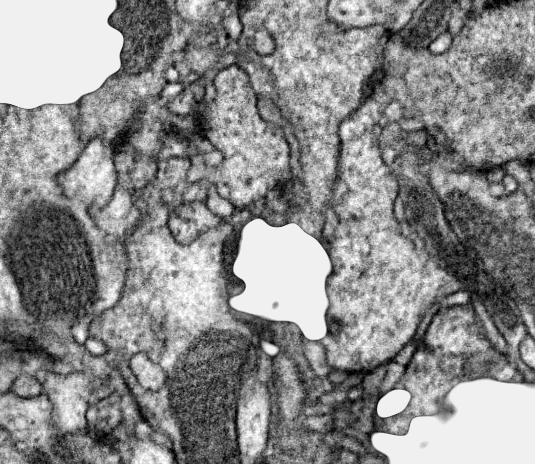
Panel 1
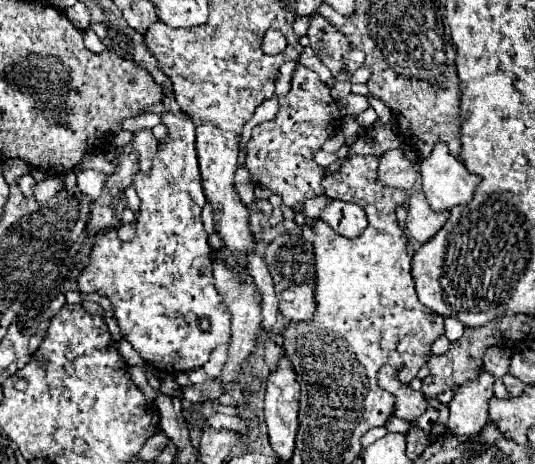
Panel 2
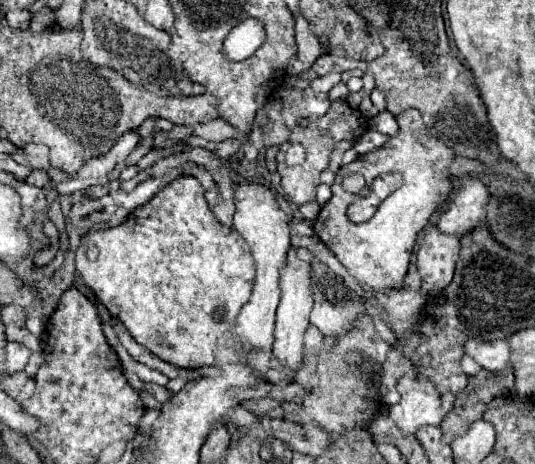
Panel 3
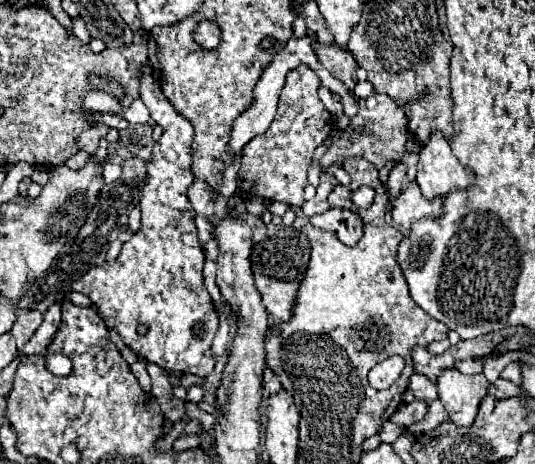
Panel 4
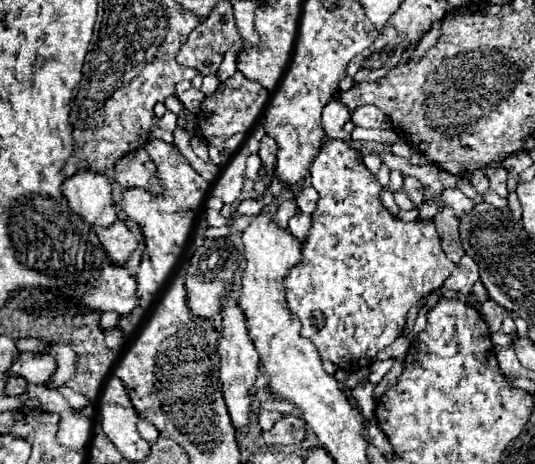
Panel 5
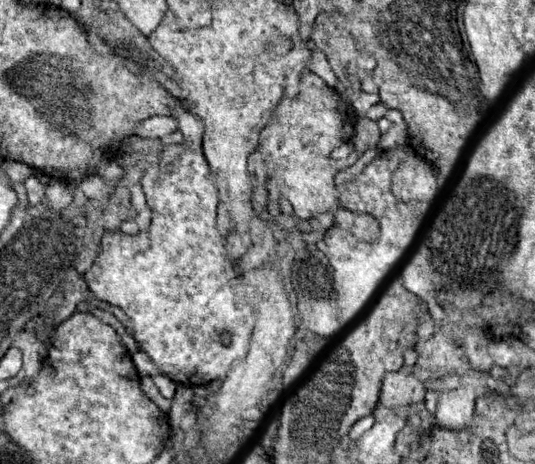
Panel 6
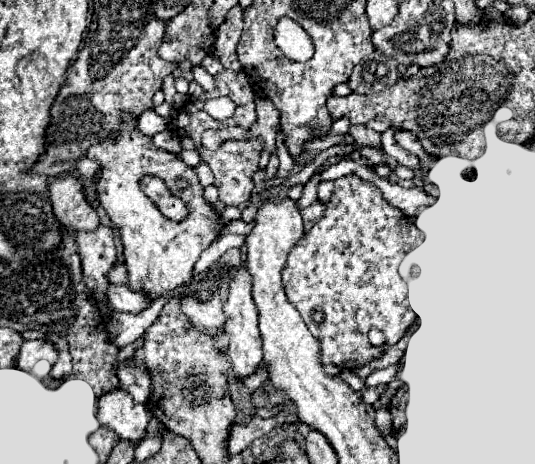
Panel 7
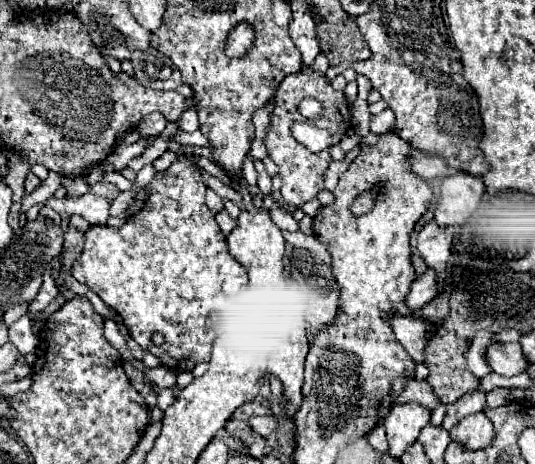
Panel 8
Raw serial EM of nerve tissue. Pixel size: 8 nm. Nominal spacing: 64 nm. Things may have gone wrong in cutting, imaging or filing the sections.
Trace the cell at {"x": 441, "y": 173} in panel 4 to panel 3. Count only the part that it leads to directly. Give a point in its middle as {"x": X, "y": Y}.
{"x": 468, "y": 212}

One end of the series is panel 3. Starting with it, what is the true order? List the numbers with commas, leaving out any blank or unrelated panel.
3, 7, 8, 5, 6, 2, 1, 4

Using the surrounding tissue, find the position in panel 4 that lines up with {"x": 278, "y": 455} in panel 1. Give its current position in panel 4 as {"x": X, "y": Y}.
{"x": 256, "y": 455}

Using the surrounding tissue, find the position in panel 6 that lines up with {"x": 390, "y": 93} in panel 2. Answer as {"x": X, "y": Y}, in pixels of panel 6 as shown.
{"x": 403, "y": 103}

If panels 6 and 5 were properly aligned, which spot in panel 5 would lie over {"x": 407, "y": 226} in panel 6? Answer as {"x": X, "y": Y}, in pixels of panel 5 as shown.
{"x": 156, "y": 220}

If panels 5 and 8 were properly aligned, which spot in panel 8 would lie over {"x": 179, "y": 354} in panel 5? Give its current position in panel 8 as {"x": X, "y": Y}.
{"x": 340, "y": 360}

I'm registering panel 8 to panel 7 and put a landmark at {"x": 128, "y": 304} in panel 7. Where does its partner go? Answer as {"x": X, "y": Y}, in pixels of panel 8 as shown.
{"x": 406, "y": 304}

